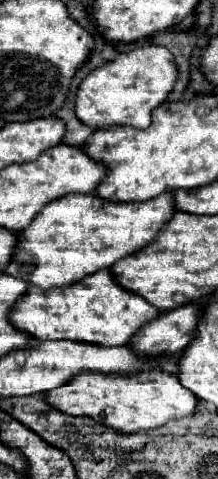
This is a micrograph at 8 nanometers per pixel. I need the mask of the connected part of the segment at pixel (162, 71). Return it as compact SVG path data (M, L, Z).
M141 46L131 52L121 52L115 60L105 62L87 74L75 94L75 116L91 126L135 126L145 128L151 124L151 112L155 106L167 100L177 80L177 66L173 56L163 46Z

